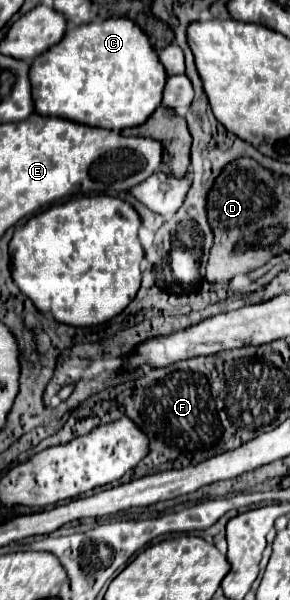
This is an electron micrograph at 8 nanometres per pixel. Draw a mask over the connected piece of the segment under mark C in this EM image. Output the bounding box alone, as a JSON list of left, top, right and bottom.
[30,19,166,129]

